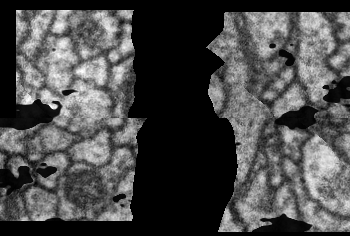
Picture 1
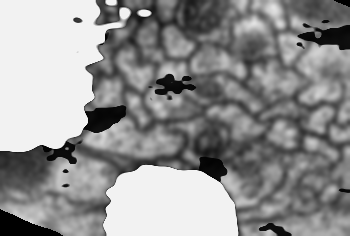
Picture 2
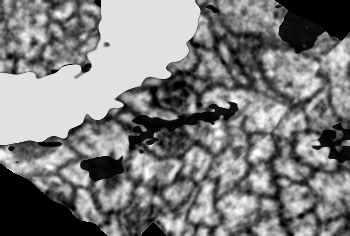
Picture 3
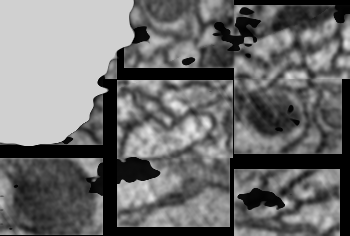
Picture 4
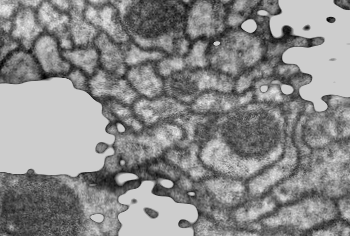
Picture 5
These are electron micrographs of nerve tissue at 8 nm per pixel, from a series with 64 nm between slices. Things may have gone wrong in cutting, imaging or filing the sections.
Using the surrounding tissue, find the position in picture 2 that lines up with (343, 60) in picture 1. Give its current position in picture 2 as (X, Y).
(143, 113)

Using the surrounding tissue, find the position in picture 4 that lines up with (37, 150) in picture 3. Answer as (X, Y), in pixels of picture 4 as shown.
(287, 18)

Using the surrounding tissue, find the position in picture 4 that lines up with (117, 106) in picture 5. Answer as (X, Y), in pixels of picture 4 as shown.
(145, 99)

